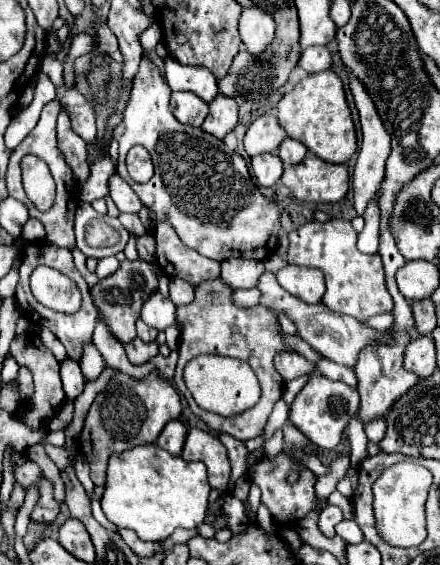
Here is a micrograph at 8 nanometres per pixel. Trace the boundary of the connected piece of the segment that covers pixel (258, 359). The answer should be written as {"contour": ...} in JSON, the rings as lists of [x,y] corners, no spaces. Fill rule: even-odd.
{"contour":[[[214,278],[214,280],[204,280],[200,282],[196,288],[196,298],[190,304],[184,306],[176,306],[176,324],[180,328],[180,344],[178,344],[178,366],[176,366],[176,374],[174,374],[174,382],[176,388],[184,394],[184,398],[190,404],[190,410],[202,418],[214,432],[228,432],[238,440],[250,440],[262,434],[266,420],[274,408],[275,402],[281,398],[282,386],[284,380],[274,368],[274,356],[278,352],[290,352],[292,346],[288,346],[282,340],[282,328],[278,324],[278,316],[274,312],[268,312],[268,308],[264,306],[252,306],[252,308],[242,308],[236,306],[232,302],[232,292],[234,288],[230,288],[222,278]],[[200,354],[218,354],[218,356],[230,356],[230,358],[238,358],[250,364],[250,368],[254,370],[254,374],[258,376],[261,387],[260,402],[250,408],[248,412],[242,412],[240,416],[216,416],[212,412],[204,412],[198,410],[192,394],[188,392],[188,388],[184,386],[182,380],[182,370],[186,366],[188,360],[200,356]]]}

